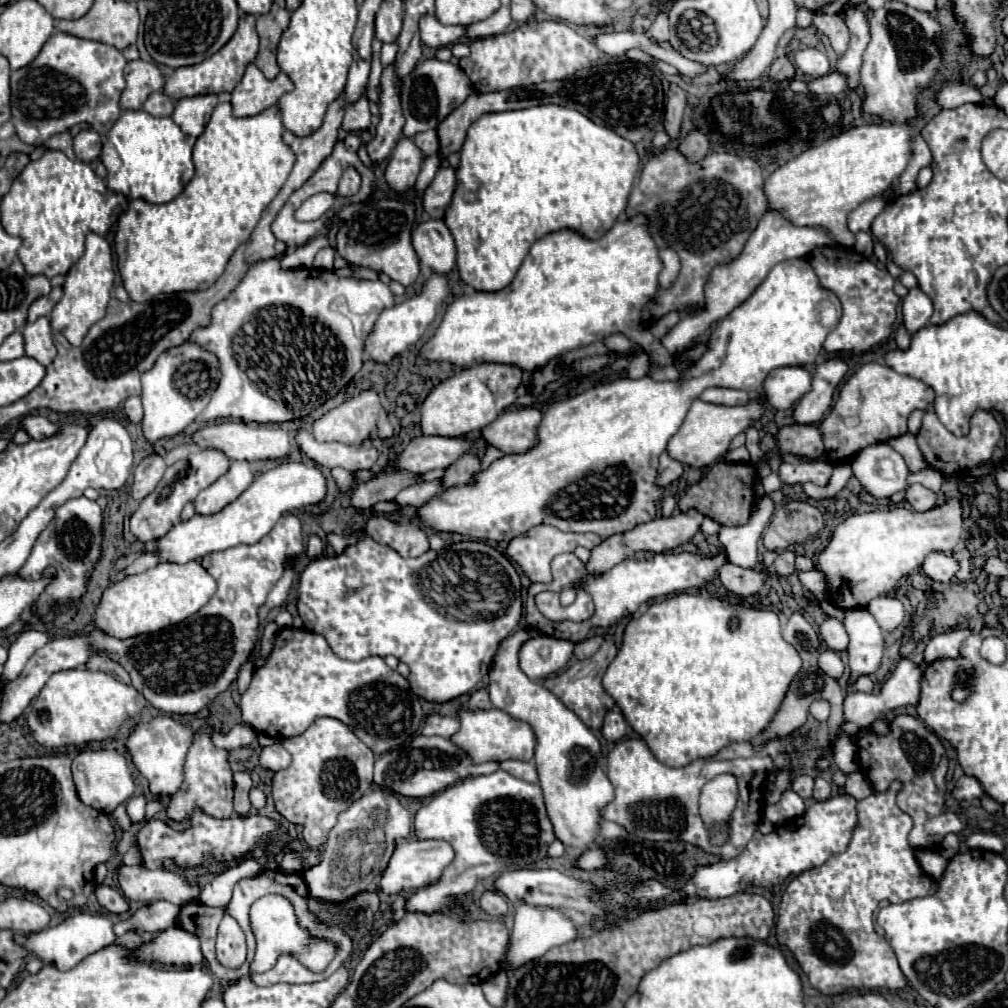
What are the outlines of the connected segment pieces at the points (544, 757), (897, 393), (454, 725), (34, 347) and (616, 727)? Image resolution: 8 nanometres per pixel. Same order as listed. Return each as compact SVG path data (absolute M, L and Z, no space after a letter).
M519 628L513 632L513 636L507 636L499 644L493 666L489 670L487 690L495 708L527 722L535 732L535 766L539 772L539 784L545 796L547 814L555 828L555 836L563 844L571 844L583 850L583 854L577 858L579 868L603 868L607 862L603 850L585 850L585 846L595 842L595 836L599 832L601 808L607 806L607 802L611 802L611 798L615 796L615 790L601 768L601 744L591 734L591 730L583 726L575 712L563 706L563 702L543 684L529 680L527 674L519 668L519 650L529 638L531 636L527 628Z
M867 362L845 382L835 406L819 424L827 462L833 466L849 462L863 448L905 434L909 414L913 410L927 410L933 398L935 392L923 380L899 374L885 364Z
M427 714L421 734L423 736L443 736L443 738L451 738L451 734L455 734L459 730L459 722L457 718L449 718L449 716L439 716L439 714Z
M37 318L35 322L27 324L23 328L23 338L25 338L25 352L27 352L27 356L35 358L37 362L47 366L57 356L57 350L53 346L49 318Z
M615 706L615 710L611 710L611 712L607 714L601 732L603 732L603 736L605 736L609 742L617 742L617 740L621 740L621 738L625 736L625 732L627 732L627 722L625 722L625 718L623 718L623 714L621 714L621 710L619 710L617 706Z

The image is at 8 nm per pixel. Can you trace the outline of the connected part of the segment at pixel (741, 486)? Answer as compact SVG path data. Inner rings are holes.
M719 460L717 464L713 464L709 468L709 472L693 486L687 488L687 492L679 498L679 510L687 512L691 508L699 510L703 516L709 516L713 520L717 520L723 526L731 526L731 524L743 524L747 522L747 518L751 516L751 508L755 504L755 480L757 472L751 464L743 464L743 462L733 462L727 464L723 460Z

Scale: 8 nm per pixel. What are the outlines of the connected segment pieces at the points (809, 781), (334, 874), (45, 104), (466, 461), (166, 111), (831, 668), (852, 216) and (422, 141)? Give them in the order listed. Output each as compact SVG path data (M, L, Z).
M797 776L793 782L791 782L791 790L797 792L801 798L811 798L811 792L813 792L813 778L811 776Z
M379 788L351 802L349 808L339 814L335 828L329 832L321 862L303 872L311 896L327 902L341 902L361 890L375 888L379 874L387 868L387 862L393 854L395 840L405 838L409 830L411 816L389 790Z
M65 32L51 34L49 40L43 44L41 52L37 54L37 58L11 74L11 118L13 118L11 122L17 128L17 136L25 144L41 146L47 138L61 134L79 122L89 122L99 134L107 134L121 114L119 96L125 86L125 78L123 78L125 64L127 60L113 46L107 46L103 42L83 40Z
M463 454L451 466L445 468L445 474L441 478L443 486L461 486L461 484L473 482L473 474L481 470L479 464L481 464L481 460L477 456Z
M155 92L155 94L151 94L147 98L147 102L143 104L141 110L145 110L151 116L159 118L159 116L171 116L173 108L175 108L175 104L173 104L173 100L169 96L165 96L163 92Z
M825 650L819 654L819 668L829 674L831 678L841 678L843 670L845 670L845 664L841 660L841 656L833 650Z
M873 198L869 202L863 202L859 208L855 208L853 212L849 212L847 216L847 226L853 234L857 234L859 230L869 232L869 226L873 222L873 218L879 214L879 210L883 210L883 206L887 204L885 198Z
M425 130L423 134L417 134L413 140L415 140L415 144L423 150L425 156L437 154L437 150L439 150L439 136L437 136L437 130Z

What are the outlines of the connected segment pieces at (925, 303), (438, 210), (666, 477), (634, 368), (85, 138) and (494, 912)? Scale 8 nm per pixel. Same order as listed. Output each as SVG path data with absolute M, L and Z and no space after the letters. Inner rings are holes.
M911 288L909 294L903 298L903 324L909 330L909 334L927 326L931 314L933 314L931 298L921 288Z
M451 166L437 170L433 182L425 188L421 196L421 204L431 218L443 218L445 208L449 206L451 196L455 192L455 184L457 184L457 176Z
M663 452L659 456L659 474L657 474L655 484L661 486L661 488L665 488L671 482L675 482L681 476L681 472L683 472L683 464L677 462L677 460L673 460L673 458L669 458L669 454Z
M641 352L641 354L637 354L637 356L633 356L633 358L629 360L627 374L629 374L631 378L641 378L641 376L645 376L645 374L649 372L649 366L651 366L649 354L647 354L647 352Z
M81 130L75 138L73 138L73 150L75 156L83 162L93 162L99 158L101 154L101 138L95 130Z
M487 890L487 892L481 896L479 906L483 908L483 912L487 912L487 914L493 916L493 918L501 918L501 916L505 916L507 910L509 910L507 898L503 898L503 894L493 892L493 890Z

